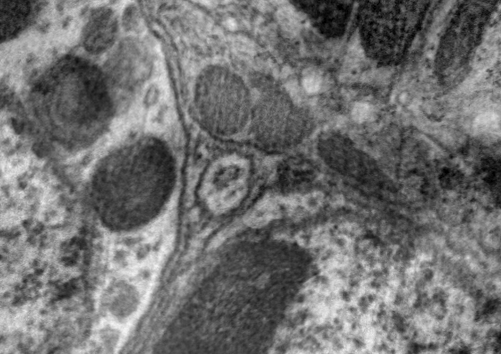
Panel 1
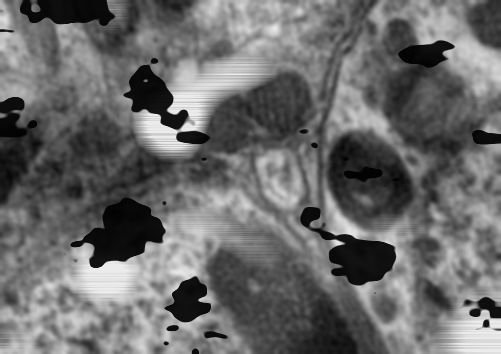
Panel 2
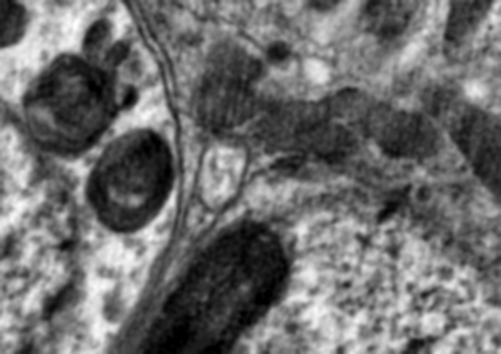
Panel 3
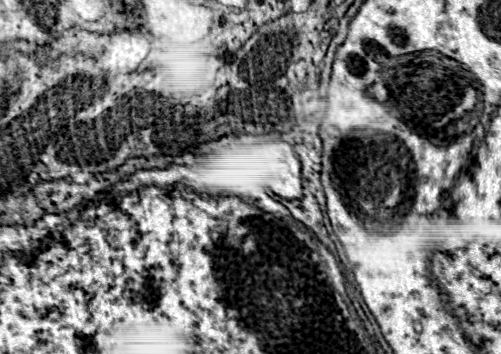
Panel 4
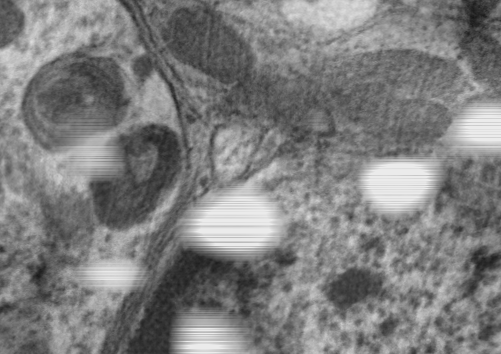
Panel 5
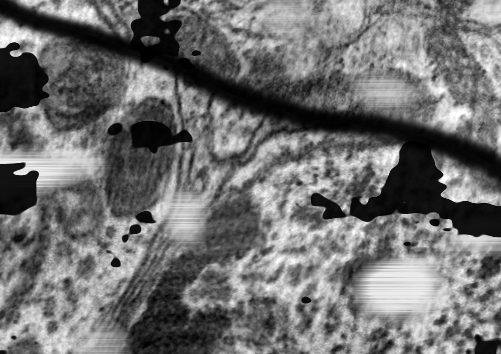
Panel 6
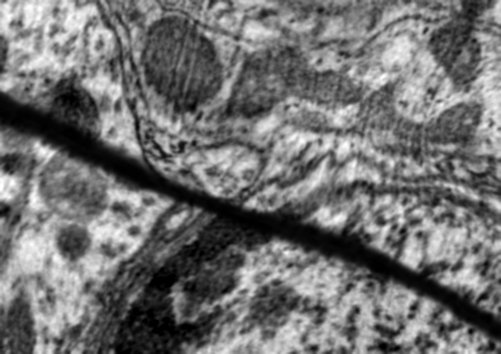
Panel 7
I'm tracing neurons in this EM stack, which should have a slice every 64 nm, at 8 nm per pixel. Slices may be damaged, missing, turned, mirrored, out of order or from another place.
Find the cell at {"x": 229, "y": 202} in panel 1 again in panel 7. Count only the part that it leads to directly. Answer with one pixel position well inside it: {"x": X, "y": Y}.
{"x": 232, "y": 168}

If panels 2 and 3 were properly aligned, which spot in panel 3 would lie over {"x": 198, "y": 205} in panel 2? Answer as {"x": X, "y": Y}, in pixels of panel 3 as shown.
{"x": 302, "y": 205}

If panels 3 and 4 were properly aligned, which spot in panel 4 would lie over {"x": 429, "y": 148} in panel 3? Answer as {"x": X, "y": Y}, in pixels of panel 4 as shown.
{"x": 69, "y": 158}

